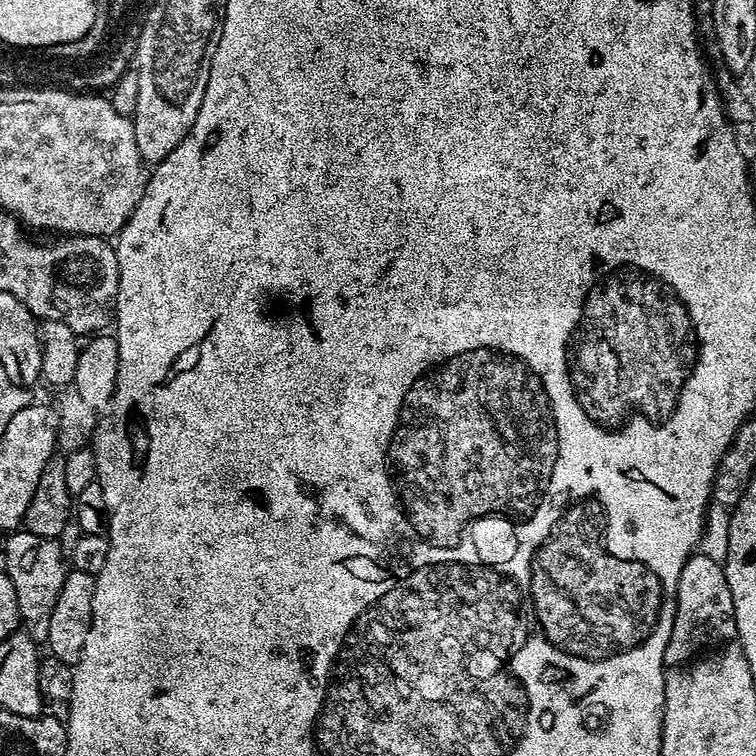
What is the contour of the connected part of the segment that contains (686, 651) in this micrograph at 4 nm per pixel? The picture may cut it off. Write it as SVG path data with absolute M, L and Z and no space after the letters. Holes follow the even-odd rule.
M709 554L688 556L681 566L681 574L677 580L676 613L664 655L665 665L675 666L717 642L731 641L735 631L734 602L730 594L728 579L724 573L723 563L717 557ZM707 644L712 645L707 646ZM699 648L704 649L699 650ZM691 652L696 653L691 654Z

